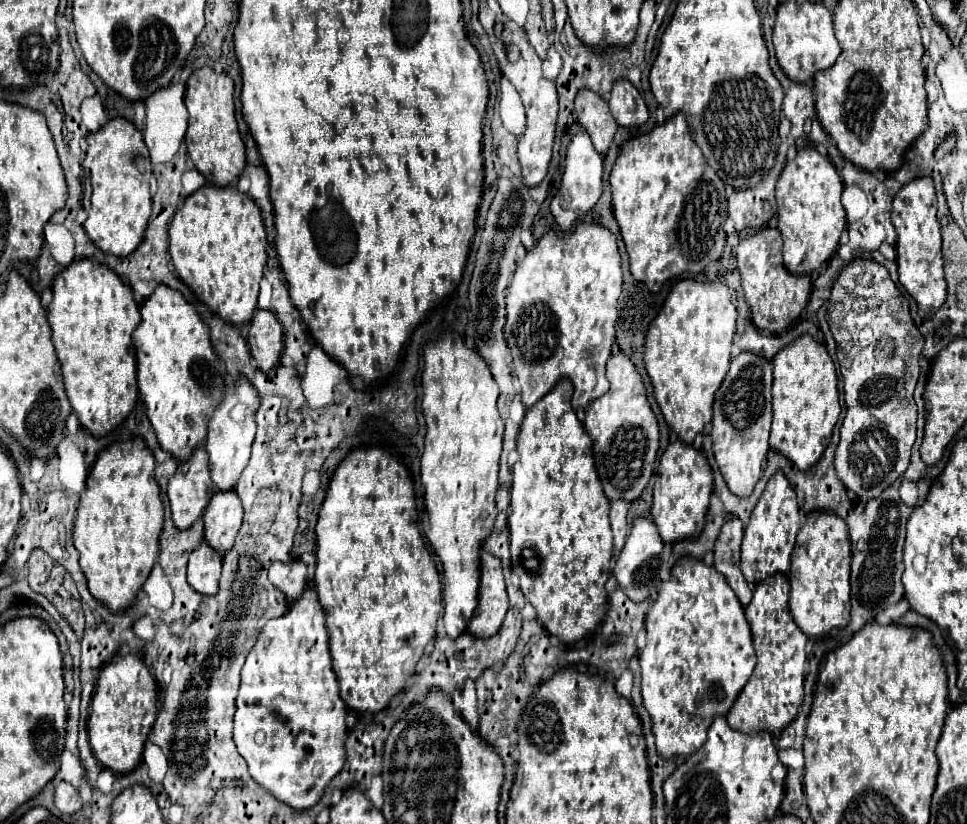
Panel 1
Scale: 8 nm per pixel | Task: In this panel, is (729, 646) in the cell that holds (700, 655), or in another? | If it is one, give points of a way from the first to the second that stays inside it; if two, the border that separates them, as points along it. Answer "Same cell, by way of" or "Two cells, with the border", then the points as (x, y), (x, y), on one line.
Same cell, by way of (725, 646)

